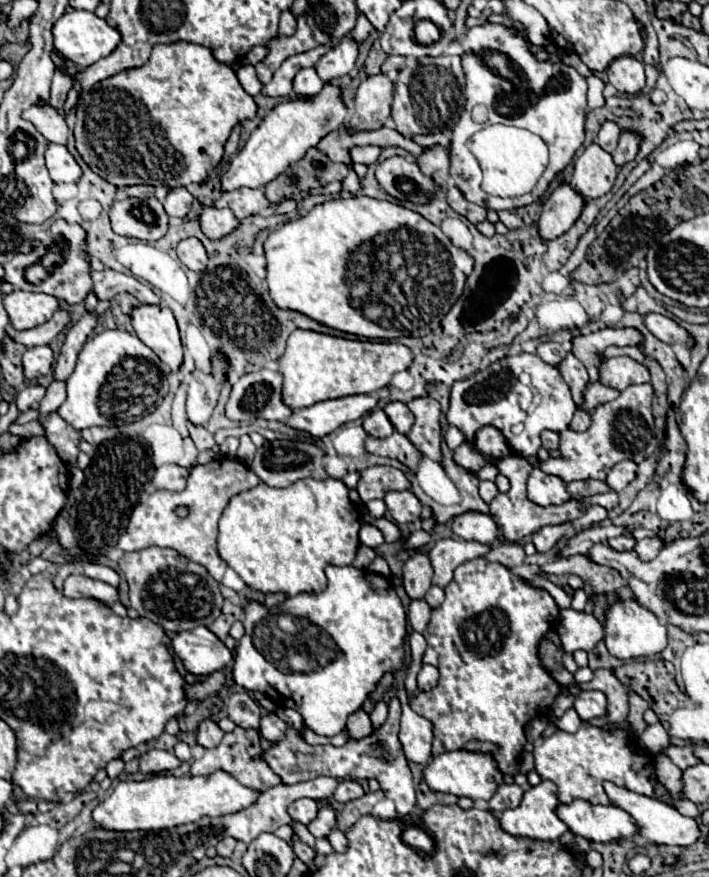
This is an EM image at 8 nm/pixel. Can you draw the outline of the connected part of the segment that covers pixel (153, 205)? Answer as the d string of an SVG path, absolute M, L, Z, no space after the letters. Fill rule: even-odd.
M129 198L125 202L113 202L109 218L113 232L145 242L153 242L165 236L169 220L157 198Z

